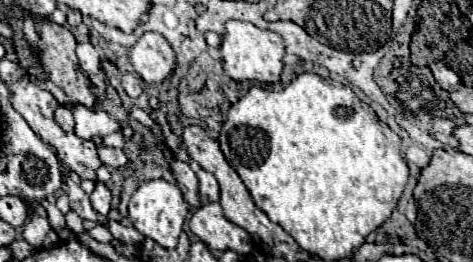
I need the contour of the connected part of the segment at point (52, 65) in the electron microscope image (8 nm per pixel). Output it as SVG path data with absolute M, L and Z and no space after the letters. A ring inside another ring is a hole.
M43 20L41 22L41 50L43 50L43 64L47 66L47 72L51 80L65 90L67 96L71 96L73 102L83 104L87 108L93 108L95 100L103 96L103 92L95 92L85 84L83 74L77 70L75 64L75 36L53 22Z

